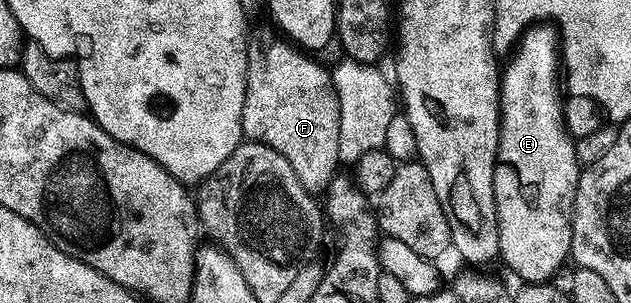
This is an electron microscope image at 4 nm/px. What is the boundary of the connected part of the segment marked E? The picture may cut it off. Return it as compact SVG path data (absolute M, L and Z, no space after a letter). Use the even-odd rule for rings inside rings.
M537 25L527 31L526 37L519 43L516 63L509 70L505 69L500 84L500 153L494 168L494 196L496 197L496 211L498 212L498 236L500 237L499 257L521 278L524 284L544 284L547 278L556 274L556 269L565 261L569 261L572 253L572 205L576 195L576 185L580 179L581 165L576 159L576 142L568 129L564 127L564 107L560 90L556 87L556 70L558 74L558 34L555 29L545 25Z

